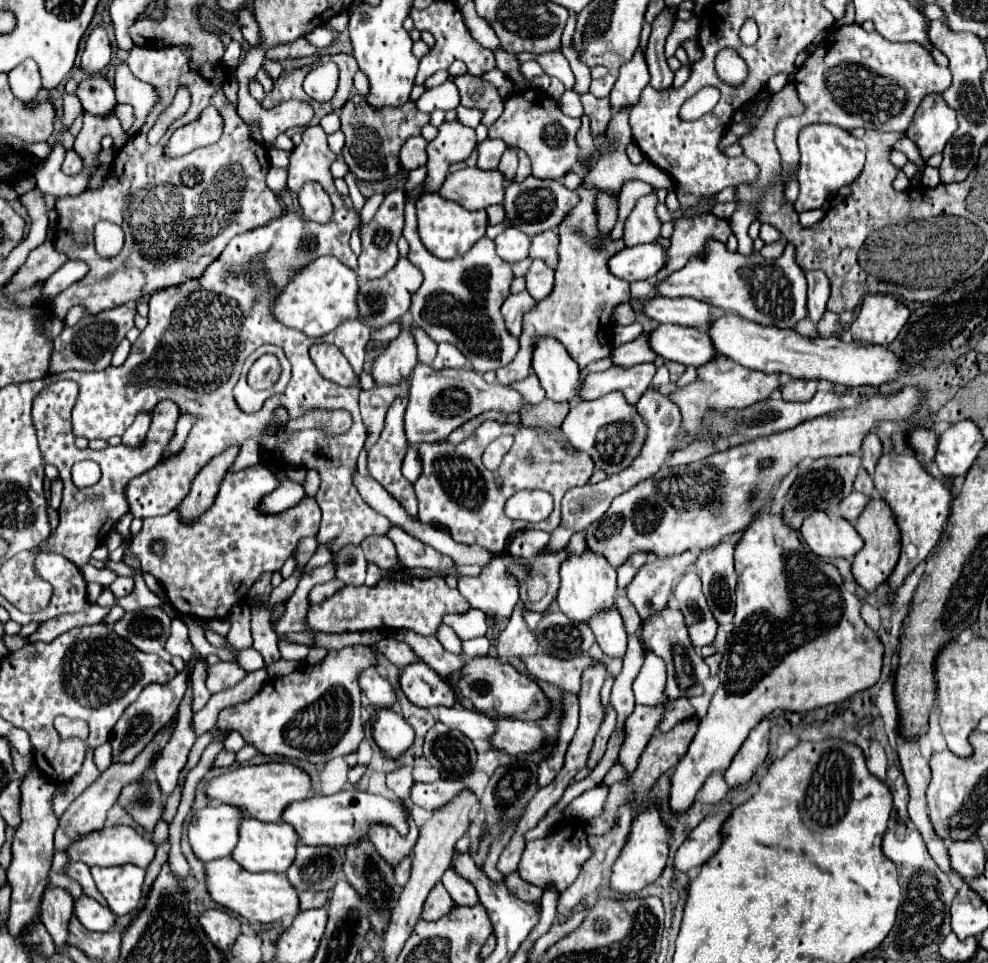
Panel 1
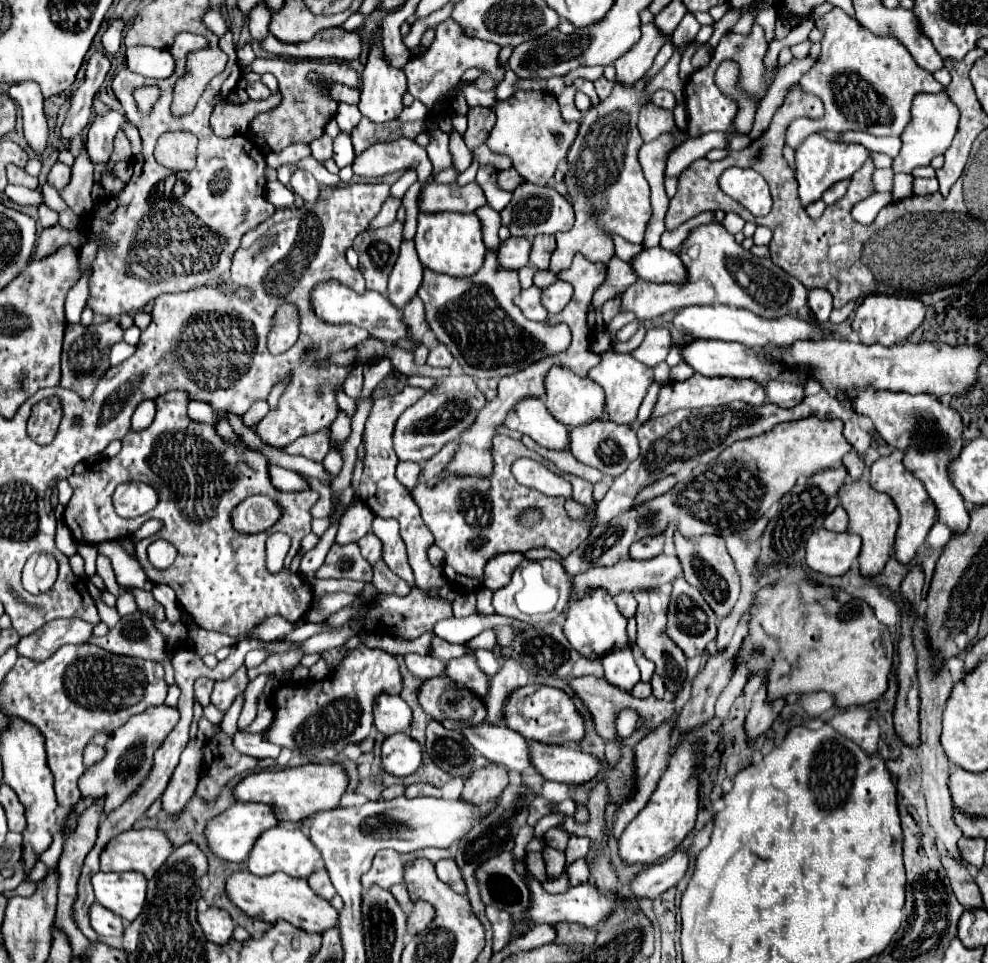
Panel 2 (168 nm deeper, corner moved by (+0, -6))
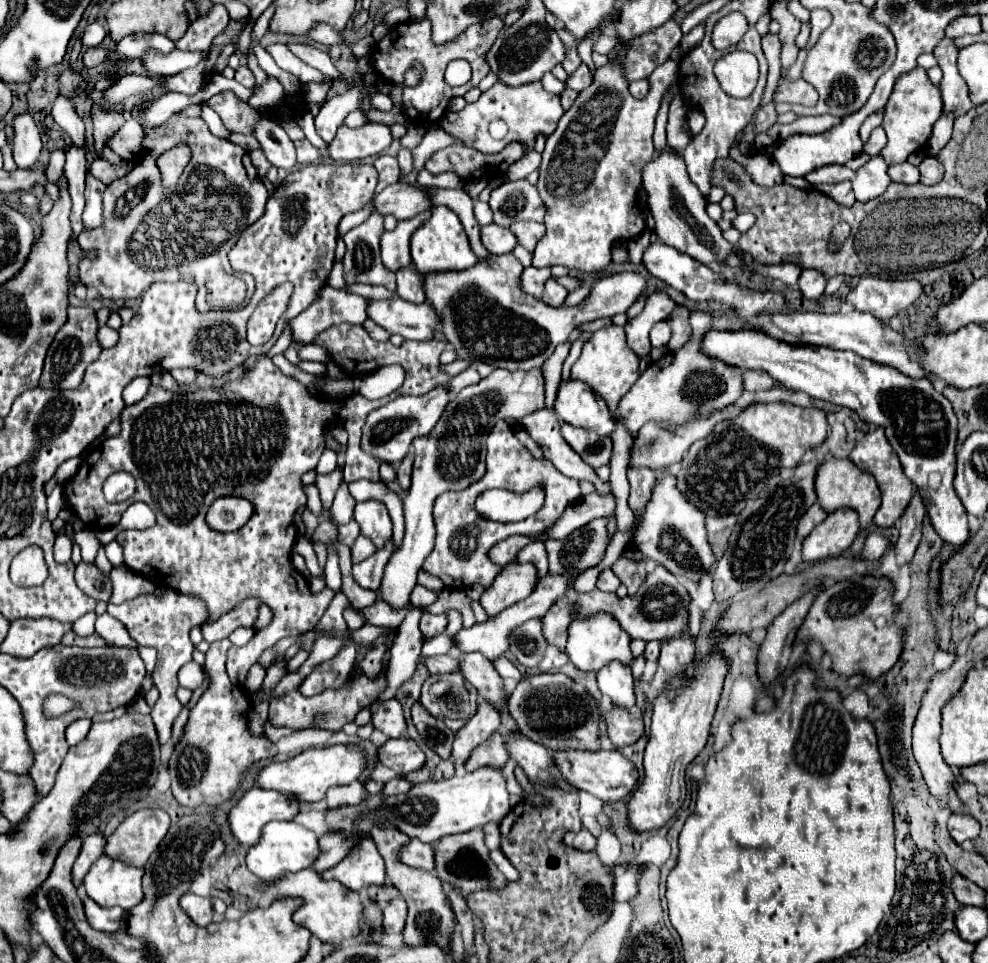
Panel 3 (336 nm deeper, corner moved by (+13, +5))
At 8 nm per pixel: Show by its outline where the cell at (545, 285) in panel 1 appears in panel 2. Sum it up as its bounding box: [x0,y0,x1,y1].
[543,281,573,315]

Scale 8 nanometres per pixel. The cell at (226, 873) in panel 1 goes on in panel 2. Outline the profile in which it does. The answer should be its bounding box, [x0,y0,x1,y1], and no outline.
[227,871,337,933]

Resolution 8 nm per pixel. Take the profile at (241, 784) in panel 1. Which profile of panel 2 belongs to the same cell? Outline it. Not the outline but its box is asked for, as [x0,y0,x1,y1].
[235,763,349,823]

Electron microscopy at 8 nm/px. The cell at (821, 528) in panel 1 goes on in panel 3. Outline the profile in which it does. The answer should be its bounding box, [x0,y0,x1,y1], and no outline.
[802,508,860,562]

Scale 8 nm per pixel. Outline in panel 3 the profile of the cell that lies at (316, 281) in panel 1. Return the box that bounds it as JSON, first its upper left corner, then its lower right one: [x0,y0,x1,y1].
[366,298,436,340]

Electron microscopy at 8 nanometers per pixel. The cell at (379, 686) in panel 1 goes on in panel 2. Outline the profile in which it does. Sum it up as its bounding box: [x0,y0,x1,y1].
[375,695,411,737]

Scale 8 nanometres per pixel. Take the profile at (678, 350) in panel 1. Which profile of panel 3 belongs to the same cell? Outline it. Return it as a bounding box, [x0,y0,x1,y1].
[700,330,968,548]

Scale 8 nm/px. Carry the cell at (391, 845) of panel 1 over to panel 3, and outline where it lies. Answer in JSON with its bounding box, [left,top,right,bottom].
[322,838,384,892]

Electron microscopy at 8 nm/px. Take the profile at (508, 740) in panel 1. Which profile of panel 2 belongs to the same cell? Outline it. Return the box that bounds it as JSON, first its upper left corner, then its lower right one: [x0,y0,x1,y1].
[533,743,603,785]

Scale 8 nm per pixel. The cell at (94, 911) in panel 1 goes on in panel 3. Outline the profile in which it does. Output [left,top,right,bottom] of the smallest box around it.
[84,898,126,932]

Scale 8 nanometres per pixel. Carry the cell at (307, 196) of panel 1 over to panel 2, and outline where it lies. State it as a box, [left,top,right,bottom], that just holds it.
[291,169,321,203]

